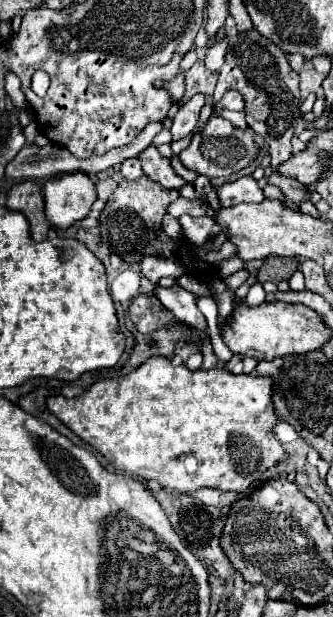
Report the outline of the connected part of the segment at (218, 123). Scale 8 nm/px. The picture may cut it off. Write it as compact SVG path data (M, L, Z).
M212 116L192 138L192 144L180 152L180 162L188 168L188 170L196 170L198 174L204 174L208 178L216 178L216 176L224 176L228 178L230 174L250 166L256 158L258 158L258 144L254 140L254 132L250 128L238 128L232 122L228 122L222 116Z

